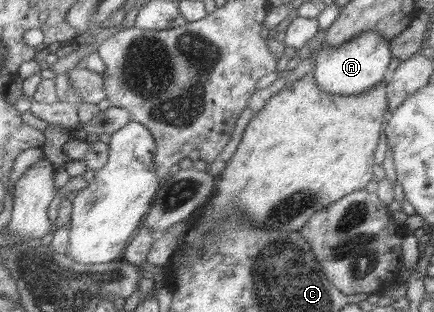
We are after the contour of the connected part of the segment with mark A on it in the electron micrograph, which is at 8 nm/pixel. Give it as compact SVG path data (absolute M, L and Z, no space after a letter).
M365 31L353 37L351 41L343 43L341 47L329 47L324 44L317 53L313 68L320 89L335 95L359 95L388 81L387 67L394 57L391 41L385 39L379 31Z

